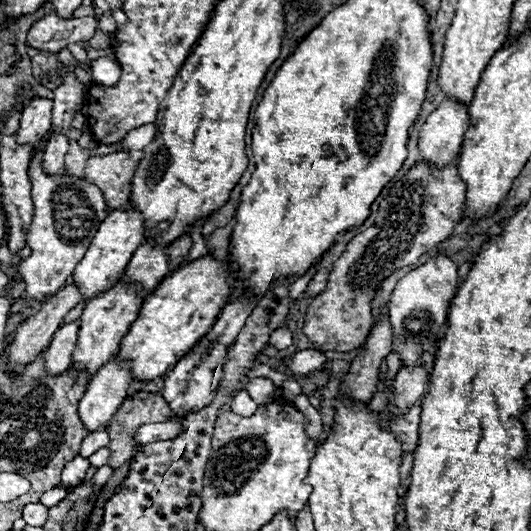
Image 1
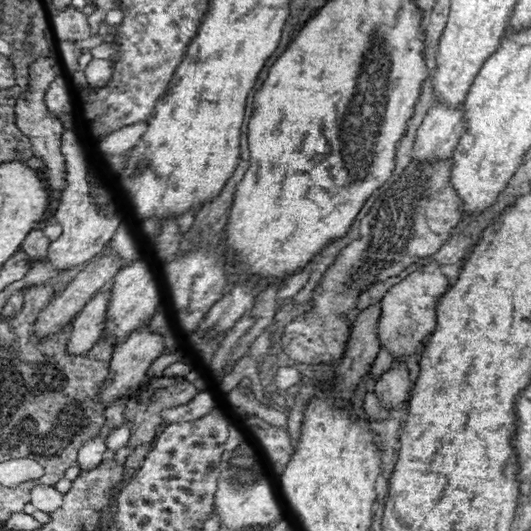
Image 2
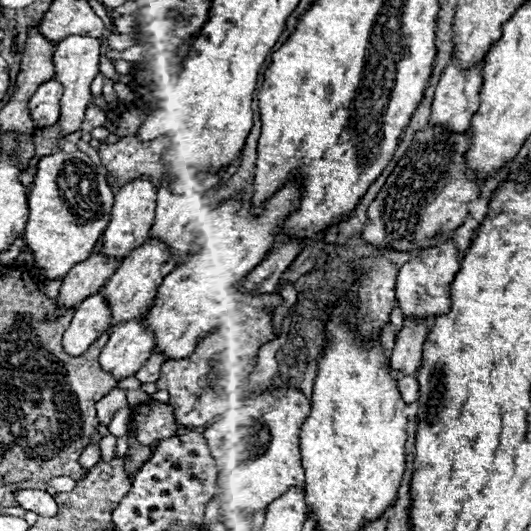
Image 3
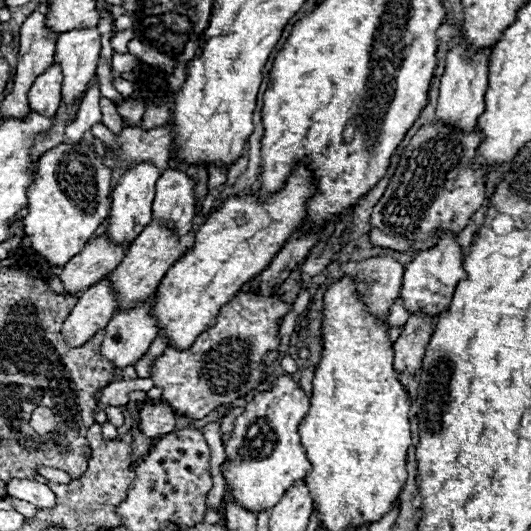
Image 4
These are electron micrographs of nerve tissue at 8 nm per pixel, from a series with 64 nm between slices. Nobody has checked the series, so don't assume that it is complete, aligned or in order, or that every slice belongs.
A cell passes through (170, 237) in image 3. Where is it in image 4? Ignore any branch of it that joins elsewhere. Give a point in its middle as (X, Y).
(175, 201)

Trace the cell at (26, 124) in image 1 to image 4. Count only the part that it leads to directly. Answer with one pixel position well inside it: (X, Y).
(46, 96)

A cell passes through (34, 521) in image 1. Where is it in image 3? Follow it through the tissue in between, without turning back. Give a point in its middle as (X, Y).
(38, 501)

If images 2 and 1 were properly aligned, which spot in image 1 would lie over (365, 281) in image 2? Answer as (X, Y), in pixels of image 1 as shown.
(380, 267)

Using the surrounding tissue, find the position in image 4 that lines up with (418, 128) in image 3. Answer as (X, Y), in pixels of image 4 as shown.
(419, 134)

